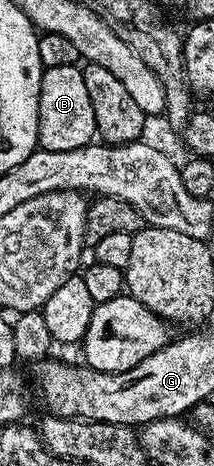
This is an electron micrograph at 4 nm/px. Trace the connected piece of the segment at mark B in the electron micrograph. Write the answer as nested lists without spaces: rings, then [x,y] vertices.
[[[41,32],[39,38],[38,55],[47,67],[42,75],[38,99],[39,148],[46,151],[74,151],[83,145],[91,145],[97,136],[94,107],[90,103],[90,94],[86,92],[83,68],[79,64],[72,65],[81,60],[78,47],[57,33]]]

